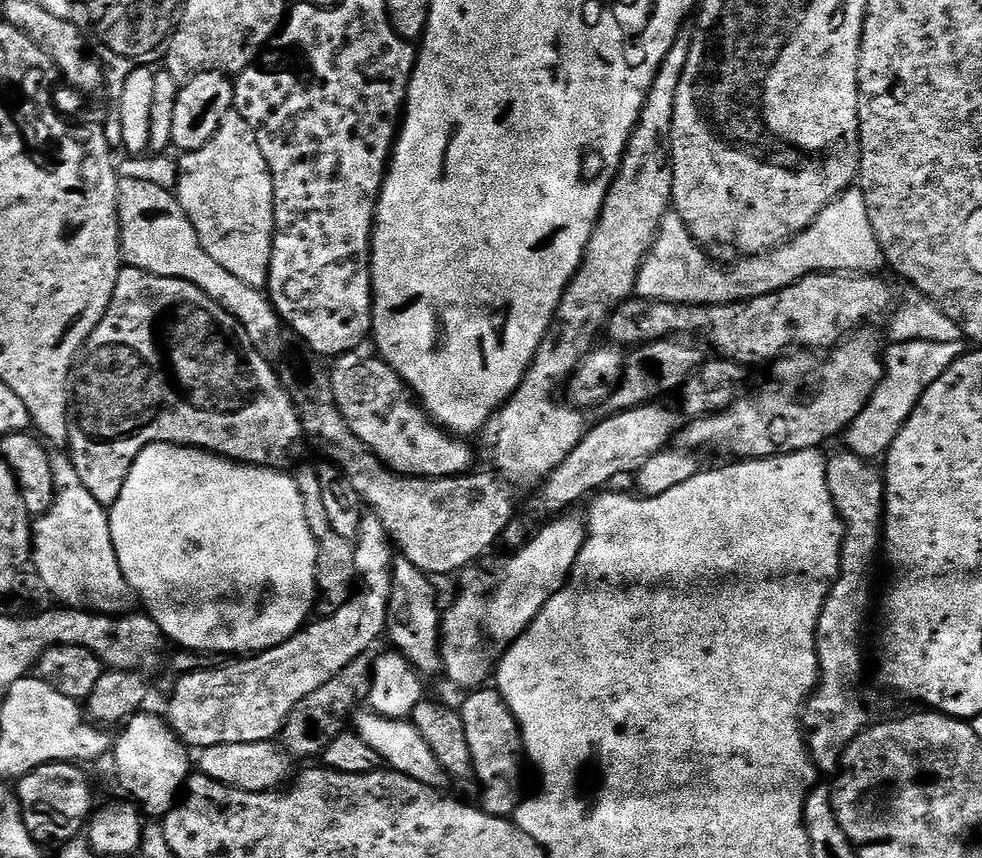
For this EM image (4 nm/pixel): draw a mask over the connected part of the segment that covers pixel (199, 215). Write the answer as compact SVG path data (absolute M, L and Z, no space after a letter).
M234 110L228 112L214 138L198 150L183 153L178 163L180 173L174 195L186 218L190 218L198 234L198 242L202 242L202 250L206 250L206 254L210 254L210 258L225 270L230 270L230 274L246 282L246 286L267 289L274 246L274 178L270 174L270 166L266 166L266 158L262 158L262 146L258 146L258 138L254 130L250 130L250 122Z

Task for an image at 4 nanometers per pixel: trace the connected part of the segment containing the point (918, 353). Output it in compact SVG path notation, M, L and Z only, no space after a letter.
M963 339L952 342L932 341L906 341L889 343L884 357L884 378L880 385L874 390L874 394L868 399L868 404L854 418L854 422L848 425L846 437L848 436L847 451L862 457L863 460L872 462L883 457L888 447L894 442L904 423L910 418L914 406L926 394L928 387L946 371L959 356L966 351L966 344Z

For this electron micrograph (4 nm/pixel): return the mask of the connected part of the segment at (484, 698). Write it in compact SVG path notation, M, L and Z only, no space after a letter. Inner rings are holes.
M485 686L467 693L464 705L459 705L458 711L462 718L462 726L466 726L466 742L472 751L472 771L474 780L480 783L484 791L482 807L491 816L511 817L521 802L526 798L524 792L524 764L526 768L526 753L524 740L520 736L520 723L514 718L510 706L502 698L499 690L492 686Z

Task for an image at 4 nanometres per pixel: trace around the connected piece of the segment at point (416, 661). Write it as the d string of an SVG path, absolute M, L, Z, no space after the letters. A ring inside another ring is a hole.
M400 558L392 566L393 590L388 607L386 640L391 647L407 658L421 677L441 675L444 660L440 657L442 639L442 604L436 601L433 577L423 572L408 559Z

